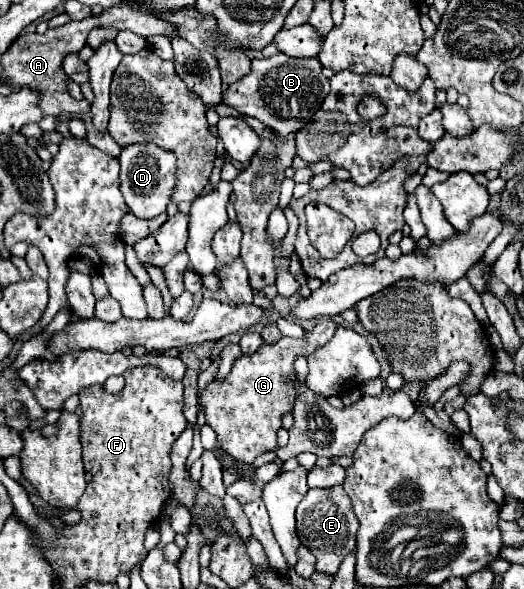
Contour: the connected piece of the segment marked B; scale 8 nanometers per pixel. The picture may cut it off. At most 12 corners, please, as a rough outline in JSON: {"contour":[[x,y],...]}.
{"contour":[[254,58],[222,102],[284,138],[328,92],[320,60]]}

